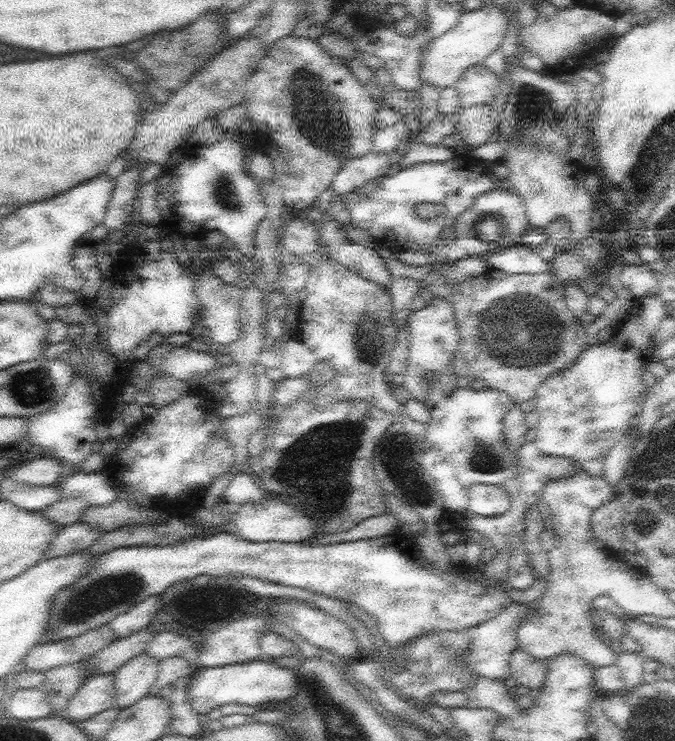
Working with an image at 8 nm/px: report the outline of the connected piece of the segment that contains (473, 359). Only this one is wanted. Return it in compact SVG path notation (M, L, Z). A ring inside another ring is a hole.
M487 268L487 270L485 270L483 274L479 274L477 278L469 278L469 280L465 280L465 282L461 282L461 284L451 284L451 282L447 280L447 276L443 276L443 274L431 270L431 272L425 276L423 282L427 284L427 290L433 292L435 298L447 300L447 302L451 304L453 312L455 312L455 322L457 322L457 328L459 328L459 344L457 344L457 350L455 350L453 360L451 360L451 370L453 370L453 374L455 374L455 376L469 376L471 382L473 382L475 378L483 378L483 380L485 380L485 388L503 390L515 404L521 404L521 402L525 402L525 400L535 400L535 390L539 388L539 384L545 382L547 378L559 374L561 370L567 370L571 364L575 364L575 360L579 358L579 354L587 348L587 344L585 344L585 324L583 324L579 318L573 316L573 312L569 310L569 306L567 306L567 302L565 302L565 286L563 286L561 282L557 282L555 276L549 274L549 272L541 272L541 274L505 274L505 272L489 270L489 268Z

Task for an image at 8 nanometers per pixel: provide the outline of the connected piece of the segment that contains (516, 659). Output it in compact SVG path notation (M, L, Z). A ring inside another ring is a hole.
M515 650L509 656L509 674L511 678L523 686L529 688L531 694L539 692L545 684L545 662L537 662L535 658L531 658L529 654L525 654L523 650Z

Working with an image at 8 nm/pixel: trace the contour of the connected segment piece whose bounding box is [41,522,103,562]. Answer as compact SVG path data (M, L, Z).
M71 524L61 528L55 538L51 540L51 546L47 548L47 552L43 554L41 562L51 560L51 558L61 558L61 556L69 556L69 554L77 554L85 548L89 548L91 544L97 542L97 538L101 538L103 532L97 528L91 528L87 524Z

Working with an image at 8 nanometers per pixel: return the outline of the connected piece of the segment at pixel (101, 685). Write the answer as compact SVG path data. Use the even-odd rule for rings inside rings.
M111 672L87 678L87 682L83 682L83 686L79 686L79 690L67 702L63 714L73 724L81 724L87 718L111 708L115 704L113 686L115 686L115 674Z

